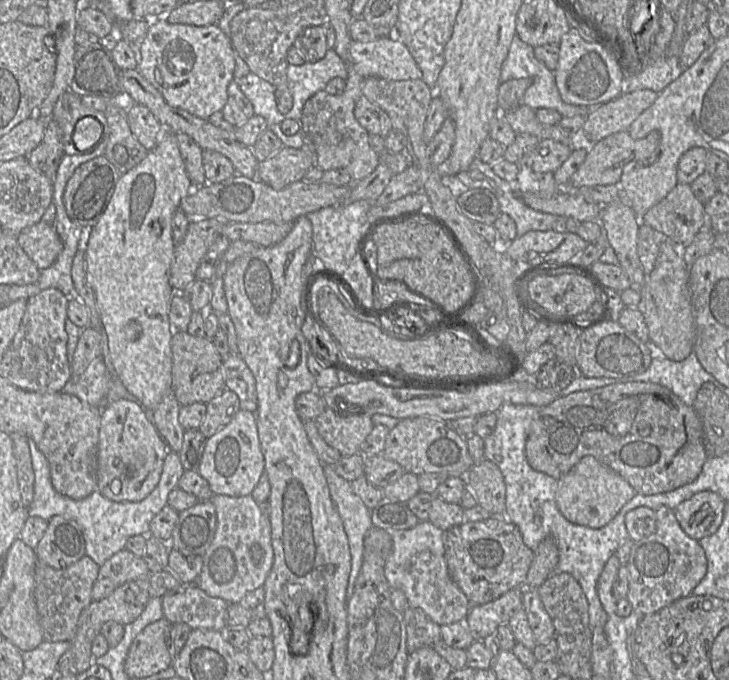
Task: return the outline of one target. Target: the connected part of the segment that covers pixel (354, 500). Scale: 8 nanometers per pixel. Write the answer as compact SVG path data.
M323 464L324 474L333 503L342 519L351 553L351 571L347 586L347 602L351 598L363 563L364 538L372 527L370 509L354 493L351 481L339 476L334 465Z

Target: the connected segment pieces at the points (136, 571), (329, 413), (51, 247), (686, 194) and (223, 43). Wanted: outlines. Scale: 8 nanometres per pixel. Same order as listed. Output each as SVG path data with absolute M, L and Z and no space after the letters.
M127 549L115 553L99 568L101 578L109 578L118 586L131 580L149 577L150 574L143 557L138 557Z
M327 407L314 419L319 434L342 456L359 453L361 444L374 427L371 416L365 413L337 413L337 410Z
M39 221L18 235L18 243L39 270L54 264L63 249L55 225Z
M678 183L664 199L639 218L660 237L684 247L707 226L703 207L689 184Z
M165 18L153 19L139 48L138 70L172 107L202 119L221 115L228 100L228 87L234 80L235 50L231 39L218 25L171 24Z

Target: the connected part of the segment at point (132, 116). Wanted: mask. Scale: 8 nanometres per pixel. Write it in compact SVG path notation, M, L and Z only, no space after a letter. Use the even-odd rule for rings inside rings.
M137 103L128 110L127 120L135 138L148 151L157 145L162 133L167 130L148 108Z

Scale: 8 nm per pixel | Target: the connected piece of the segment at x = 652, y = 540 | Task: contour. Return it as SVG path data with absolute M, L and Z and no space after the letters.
M660 507L656 511L656 530L649 537L634 542L628 563L629 590L627 599L634 610L646 615L655 613L671 603L692 594L707 572L707 559L699 541L690 538L681 528L674 510Z

